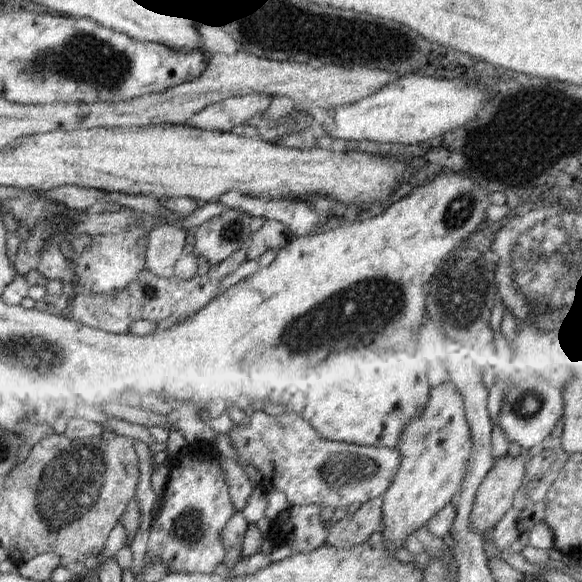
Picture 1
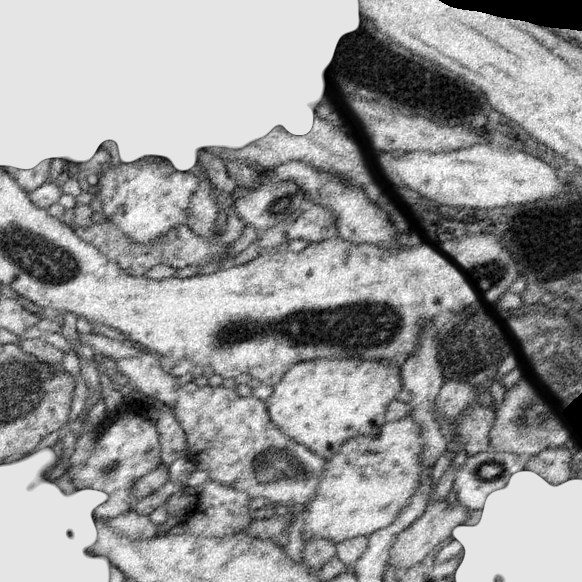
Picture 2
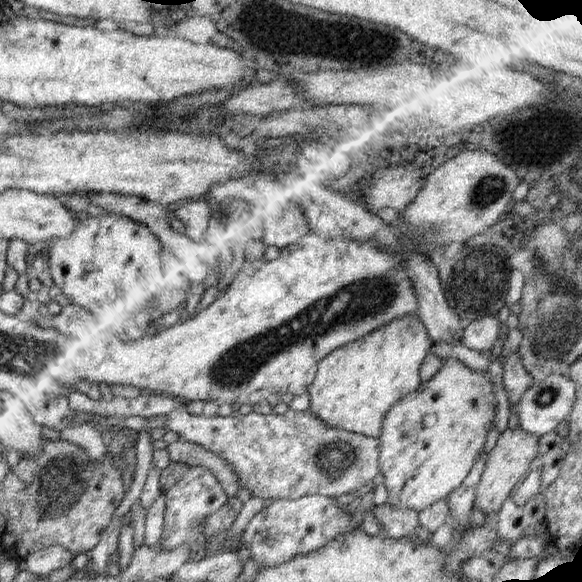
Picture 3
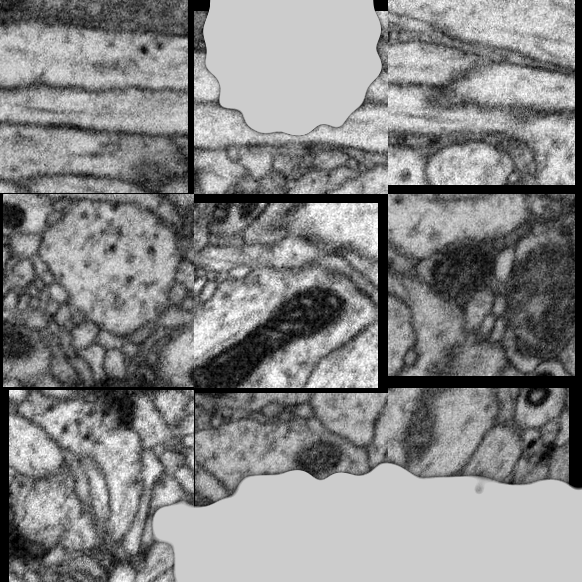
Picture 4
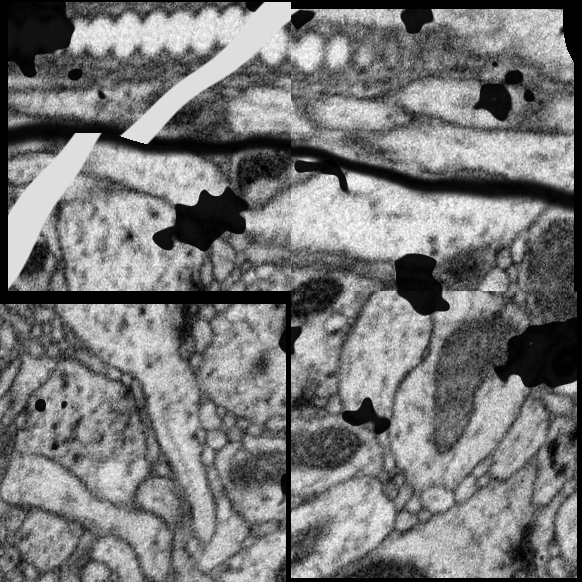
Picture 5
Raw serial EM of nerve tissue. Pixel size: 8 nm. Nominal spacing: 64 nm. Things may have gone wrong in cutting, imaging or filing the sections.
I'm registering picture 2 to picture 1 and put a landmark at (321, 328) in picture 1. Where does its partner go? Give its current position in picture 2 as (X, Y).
(325, 333)

